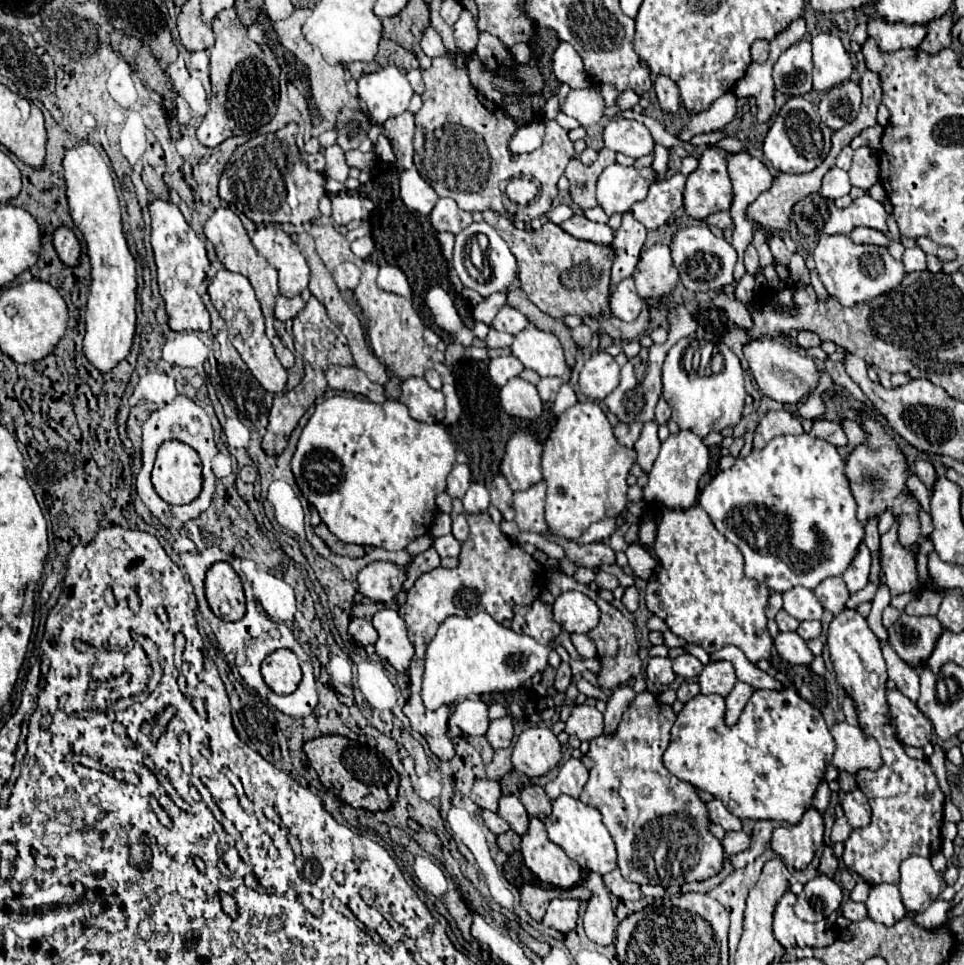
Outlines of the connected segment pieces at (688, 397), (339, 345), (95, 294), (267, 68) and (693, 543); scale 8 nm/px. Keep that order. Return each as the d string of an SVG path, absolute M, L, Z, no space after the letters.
M685 337L673 345L662 368L662 396L673 411L673 421L679 427L693 427L701 437L707 437L711 431L721 431L729 425L737 425L741 421L743 405L745 405L745 387L743 387L743 369L737 355L721 343L719 353L723 355L723 367L711 375L699 375L693 367L683 363L685 351L691 347L693 337Z
M311 297L305 305L303 311L297 313L297 317L293 319L293 341L295 341L295 351L301 353L303 361L305 361L305 377L303 381L285 393L277 393L273 397L273 407L269 413L269 427L267 433L263 437L263 451L267 455L279 455L289 441L291 431L297 427L299 419L303 417L303 413L315 403L317 397L321 397L327 389L325 383L325 371L329 365L353 365L353 355L349 351L347 339L341 333L341 329L329 319L325 307Z
M85 143L67 151L63 159L67 199L73 223L79 227L87 241L89 259L91 259L91 289L85 309L85 337L83 337L83 355L99 371L109 373L117 363L121 363L133 345L135 337L135 305L137 305L137 277L135 277L135 257L131 255L123 225L119 197L115 193L115 183L111 177L109 165L103 161L99 151Z
M225 9L213 19L213 33L215 45L209 65L213 95L209 99L209 113L197 129L197 139L205 147L217 147L235 135L257 135L273 119L279 97L279 63L273 51L247 37L247 29L241 25L235 9Z
M693 505L685 511L667 511L659 523L653 551L659 559L659 567L653 579L647 583L647 609L661 617L675 635L683 637L687 643L703 647L707 653L715 653L725 645L735 645L751 663L769 657L769 651L773 647L765 617L769 589L763 583L745 577L743 555L713 527L709 515L701 505Z

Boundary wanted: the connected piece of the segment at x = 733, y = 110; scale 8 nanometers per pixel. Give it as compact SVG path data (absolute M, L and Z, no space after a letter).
M725 93L723 97L719 97L707 111L693 115L683 131L677 135L679 141L687 143L691 141L695 135L699 133L709 133L709 131L719 131L723 129L729 121L733 121L737 115L737 97L733 93Z

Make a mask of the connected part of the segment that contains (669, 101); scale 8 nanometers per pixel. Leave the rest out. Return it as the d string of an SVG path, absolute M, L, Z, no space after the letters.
M657 75L657 79L655 79L655 93L657 93L661 109L665 113L677 113L677 109L681 107L679 91L677 91L677 85L669 77Z

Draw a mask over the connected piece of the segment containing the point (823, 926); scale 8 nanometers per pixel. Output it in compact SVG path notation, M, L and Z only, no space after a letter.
M787 891L781 901L777 903L775 921L773 921L773 935L783 947L825 947L835 941L833 927L829 931L827 923L807 923L797 919L793 913L797 897Z

